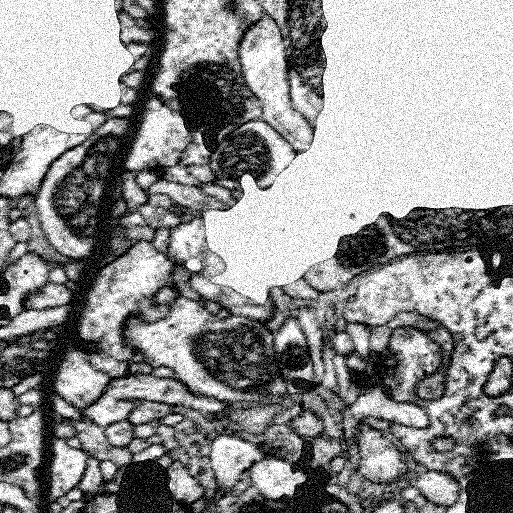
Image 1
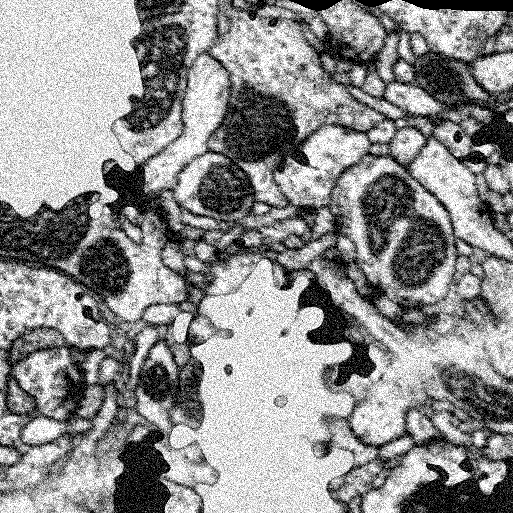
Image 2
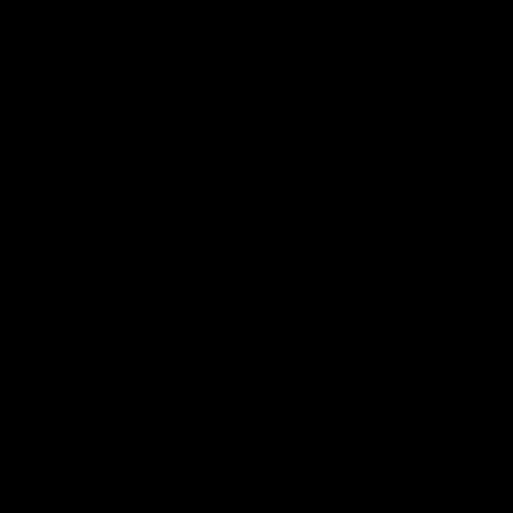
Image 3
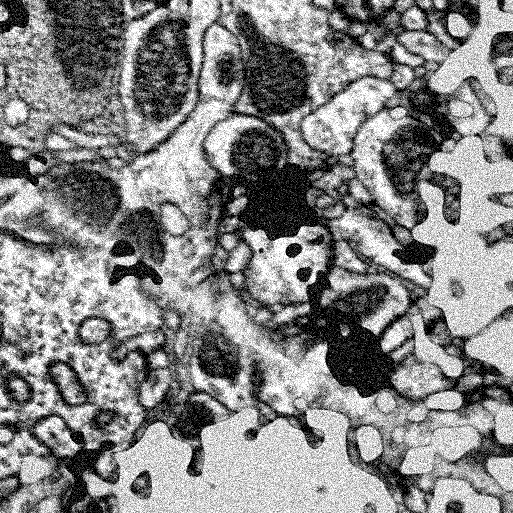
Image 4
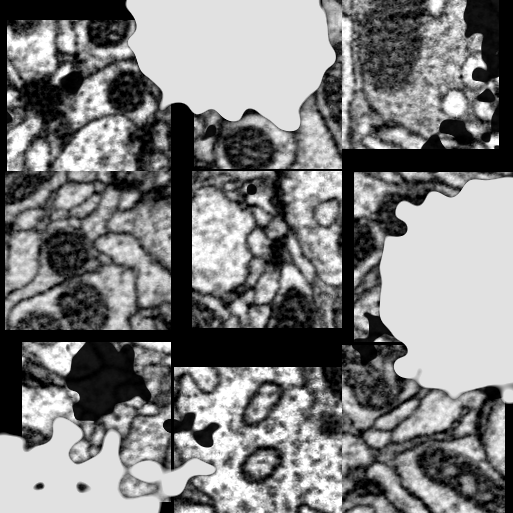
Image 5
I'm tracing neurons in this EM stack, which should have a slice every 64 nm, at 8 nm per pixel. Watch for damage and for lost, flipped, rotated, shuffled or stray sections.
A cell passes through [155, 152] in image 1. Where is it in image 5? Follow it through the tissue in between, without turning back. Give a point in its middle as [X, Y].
[154, 285]

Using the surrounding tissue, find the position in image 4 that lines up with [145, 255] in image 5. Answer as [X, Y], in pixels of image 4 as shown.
[347, 99]

